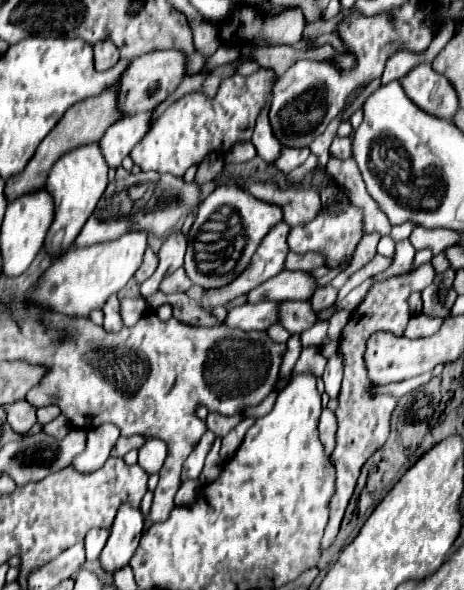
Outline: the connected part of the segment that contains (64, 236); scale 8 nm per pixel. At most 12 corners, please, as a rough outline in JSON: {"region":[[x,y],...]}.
{"region":[[96,143],[60,157],[46,181],[44,251],[74,245],[108,185]]}

